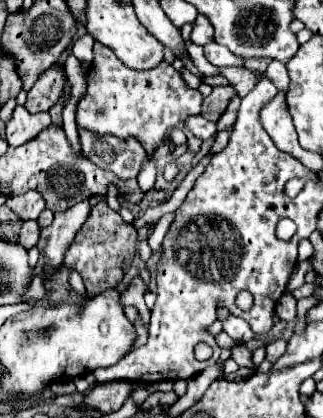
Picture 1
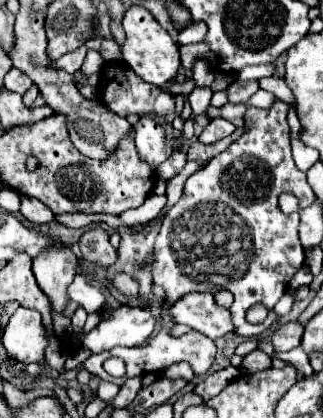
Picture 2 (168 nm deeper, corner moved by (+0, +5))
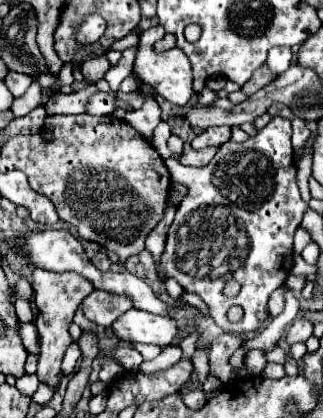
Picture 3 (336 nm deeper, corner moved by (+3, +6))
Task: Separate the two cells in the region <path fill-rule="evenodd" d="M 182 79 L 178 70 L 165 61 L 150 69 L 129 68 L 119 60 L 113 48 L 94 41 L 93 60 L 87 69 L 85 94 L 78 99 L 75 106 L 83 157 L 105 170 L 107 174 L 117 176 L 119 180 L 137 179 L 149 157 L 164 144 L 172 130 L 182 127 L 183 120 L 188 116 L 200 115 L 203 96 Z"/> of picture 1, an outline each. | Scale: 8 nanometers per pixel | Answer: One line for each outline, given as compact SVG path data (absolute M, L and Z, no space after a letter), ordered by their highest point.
M94 41L93 60L87 69L85 94L75 106L76 125L96 136L136 139L151 156L183 120L200 115L203 96L182 80L178 70L162 61L150 69L135 70L119 60L113 48Z
M81 130L79 135L83 157L119 180L137 179L149 161L149 154L136 139L96 136Z

